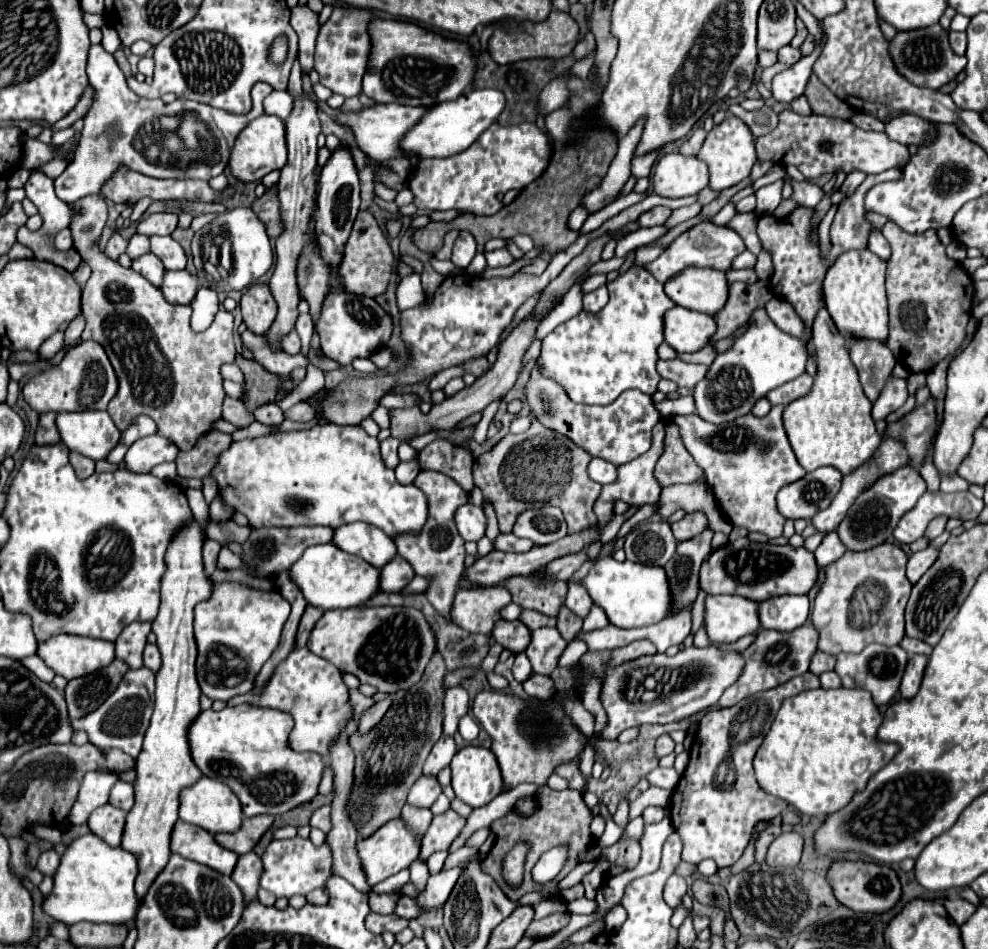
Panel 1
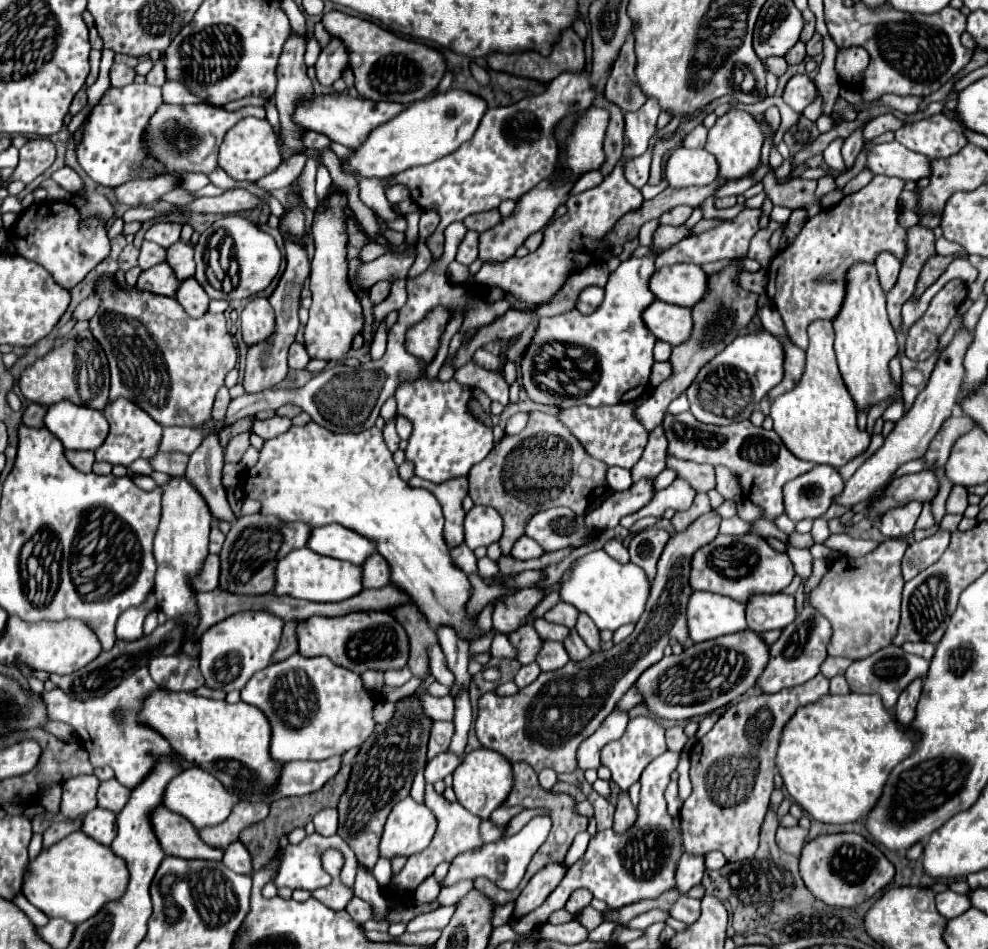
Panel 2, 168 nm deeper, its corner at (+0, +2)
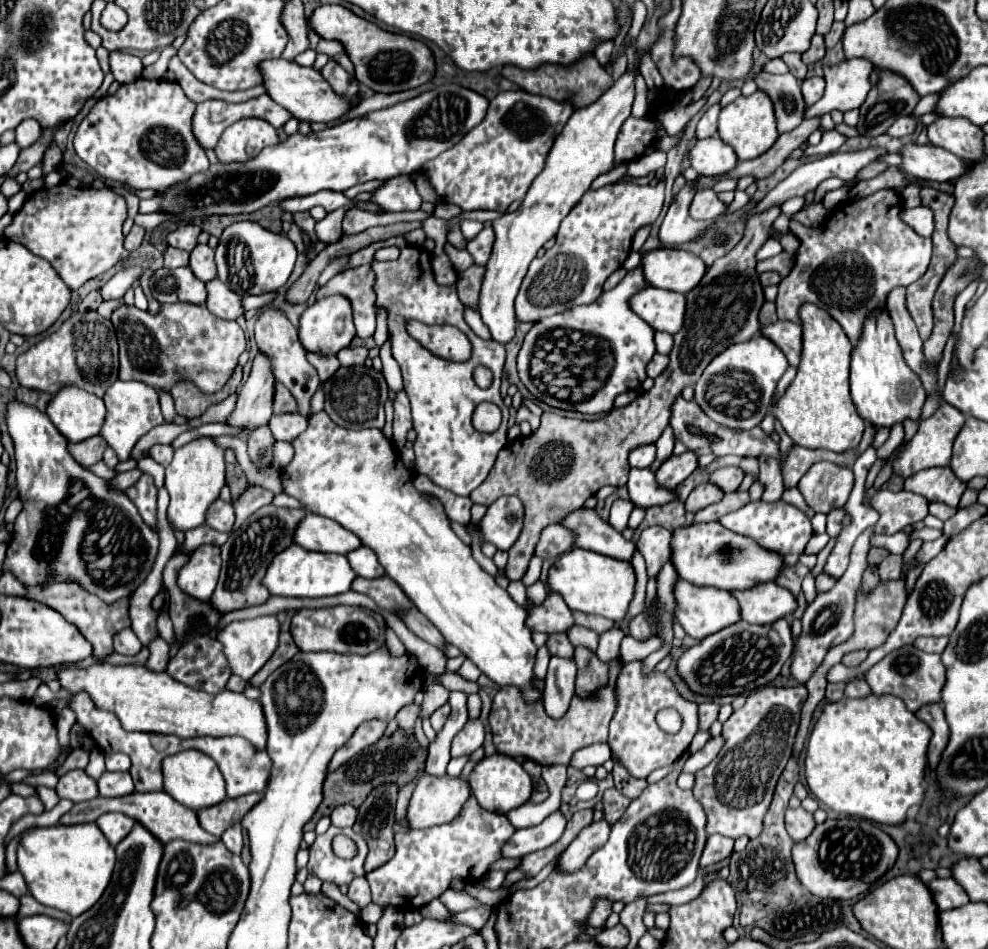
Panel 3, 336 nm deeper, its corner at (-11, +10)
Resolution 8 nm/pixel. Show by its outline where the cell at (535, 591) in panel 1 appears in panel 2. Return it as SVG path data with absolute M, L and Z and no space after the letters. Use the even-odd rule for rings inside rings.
M560 602L560 604L556 604L554 608L550 608L550 610L544 614L544 618L546 618L548 622L574 628L576 618L578 618L578 612L574 610L574 606L570 606L570 604L566 604L566 602Z

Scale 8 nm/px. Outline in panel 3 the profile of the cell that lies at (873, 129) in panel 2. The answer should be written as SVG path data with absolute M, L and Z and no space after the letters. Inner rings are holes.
M903 116L903 118L899 118L899 120L887 130L887 134L889 134L889 136L895 136L895 138L903 138L903 136L907 136L907 134L913 134L915 128L917 128L917 120L913 120L913 118L909 118L909 116Z

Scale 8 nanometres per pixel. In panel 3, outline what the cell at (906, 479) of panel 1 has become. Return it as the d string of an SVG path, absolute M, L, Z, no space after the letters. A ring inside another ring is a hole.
M947 466L945 468L929 468L913 474L905 480L905 488L913 488L915 494L925 496L929 502L943 502L947 506L957 508L967 484L961 482Z

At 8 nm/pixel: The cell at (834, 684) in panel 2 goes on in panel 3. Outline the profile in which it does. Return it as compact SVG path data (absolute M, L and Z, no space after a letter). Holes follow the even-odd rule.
M865 680L849 682L847 688L845 688L847 698L863 698L863 696L869 696L869 694L871 694L871 690L869 690L869 684Z

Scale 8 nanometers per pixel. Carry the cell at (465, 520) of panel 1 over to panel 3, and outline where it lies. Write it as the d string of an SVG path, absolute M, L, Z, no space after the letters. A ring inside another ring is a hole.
M503 496L495 500L481 520L483 538L507 552L523 530L523 516L523 504L515 496Z

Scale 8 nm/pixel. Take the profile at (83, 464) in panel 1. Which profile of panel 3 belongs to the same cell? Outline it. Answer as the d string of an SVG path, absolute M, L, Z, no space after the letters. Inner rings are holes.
M93 436L89 440L69 444L71 456L81 464L81 466L93 466L103 458L103 452L107 448L107 442L101 436Z

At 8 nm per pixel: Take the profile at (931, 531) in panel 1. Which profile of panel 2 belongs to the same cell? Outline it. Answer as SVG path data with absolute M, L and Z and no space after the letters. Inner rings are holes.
M956 486L956 488L950 492L948 500L946 500L946 512L948 512L948 514L964 514L964 510L966 510L966 506L968 506L966 496L968 496L966 488L964 488L964 486Z

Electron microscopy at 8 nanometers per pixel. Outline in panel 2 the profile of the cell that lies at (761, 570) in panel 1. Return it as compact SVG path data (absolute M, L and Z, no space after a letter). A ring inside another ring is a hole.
M718 534L710 544L702 546L692 560L690 586L692 590L708 590L730 596L738 602L748 602L752 594L776 594L782 592L794 578L794 566L788 552L778 552L756 534L724 536Z

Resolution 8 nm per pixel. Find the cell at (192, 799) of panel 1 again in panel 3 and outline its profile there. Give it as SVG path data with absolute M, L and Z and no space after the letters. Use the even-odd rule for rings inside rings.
M185 750L181 754L173 754L173 758L165 758L163 778L165 778L163 790L169 792L179 804L183 804L191 810L219 804L227 796L225 794L225 780L221 776L215 760L211 756L199 752L199 750Z

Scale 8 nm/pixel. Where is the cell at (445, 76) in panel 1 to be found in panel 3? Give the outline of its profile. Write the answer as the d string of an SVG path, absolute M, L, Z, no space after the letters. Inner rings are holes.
M321 4L309 18L309 28L323 40L337 40L345 48L345 54L355 66L355 76L361 84L373 92L393 94L417 88L429 82L435 74L435 62L431 50L405 34L391 34L379 26L355 16L351 10L337 4Z

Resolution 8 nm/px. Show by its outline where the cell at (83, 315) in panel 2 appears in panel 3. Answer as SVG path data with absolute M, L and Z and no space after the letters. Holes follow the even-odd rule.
M129 266L129 268L119 270L119 272L101 288L103 300L123 298L123 294L141 278L141 274L143 274L143 268L141 268L141 266Z

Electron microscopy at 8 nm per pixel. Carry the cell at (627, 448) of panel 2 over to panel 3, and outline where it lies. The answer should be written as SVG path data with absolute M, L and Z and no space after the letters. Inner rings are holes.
M647 444L647 446L641 446L641 448L635 448L631 454L629 454L629 464L633 468L649 468L655 460L655 444Z

